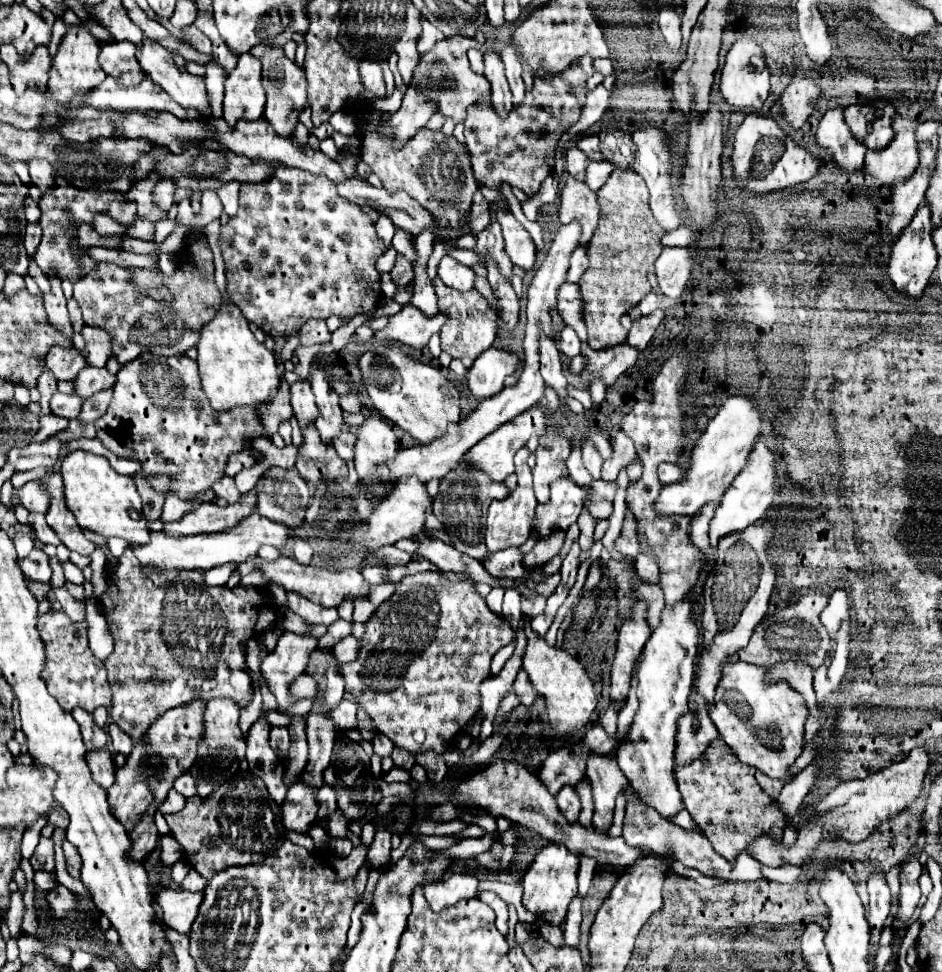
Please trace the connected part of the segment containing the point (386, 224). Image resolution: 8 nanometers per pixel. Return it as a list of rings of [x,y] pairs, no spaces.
[[[382,215],[379,221],[375,224],[377,237],[385,245],[386,252],[391,247],[391,240],[395,233],[394,223],[386,215]]]

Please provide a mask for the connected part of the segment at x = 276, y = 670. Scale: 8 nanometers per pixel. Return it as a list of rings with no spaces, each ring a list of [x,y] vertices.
[[[285,633],[277,641],[275,651],[269,653],[261,663],[261,673],[267,677],[269,689],[277,697],[279,711],[285,711],[293,705],[289,685],[303,673],[309,655],[315,649],[317,649],[317,637]]]

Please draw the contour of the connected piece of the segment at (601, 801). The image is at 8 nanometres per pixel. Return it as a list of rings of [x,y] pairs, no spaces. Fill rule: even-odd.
[[[591,755],[587,763],[587,777],[591,779],[591,793],[595,801],[593,827],[597,833],[607,833],[613,819],[615,797],[627,785],[627,779],[623,771],[619,771],[619,765],[605,755]]]

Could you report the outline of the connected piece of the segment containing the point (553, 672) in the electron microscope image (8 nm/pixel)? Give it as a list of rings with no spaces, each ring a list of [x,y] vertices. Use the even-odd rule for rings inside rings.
[[[529,625],[525,627],[525,633],[527,633],[529,643],[523,657],[523,669],[527,671],[535,691],[545,699],[547,719],[551,727],[557,731],[557,735],[559,737],[573,735],[575,731],[579,731],[591,721],[591,715],[597,707],[593,681],[589,679],[585,667],[577,659],[573,659],[567,651],[557,651],[555,647],[549,647],[545,639],[535,637],[535,633],[531,633]]]

